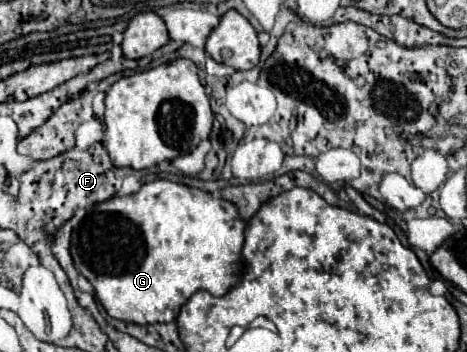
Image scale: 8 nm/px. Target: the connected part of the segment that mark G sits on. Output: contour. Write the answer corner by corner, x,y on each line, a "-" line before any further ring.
154,180
144,184
136,194
132,196
124,196
124,198
110,198
106,202
96,204
90,214
82,220
80,228
78,228
78,242
76,246
70,250
72,252
72,260
76,270
94,286
94,294
100,300
100,304
104,306
104,310
108,312
108,316
116,318
116,320
124,320
124,322
132,322
132,324
154,324
154,322
174,322
182,304
186,304
186,300
198,292
198,290
206,290
212,296
224,296
224,292
228,292
228,288
232,288
232,284
236,284
236,280
240,280
240,248
244,244
244,228
246,222
240,220
240,216
236,216
236,208
232,208
232,204
220,200
214,200
208,192
198,190
198,188
190,188
190,186
182,186
170,180

